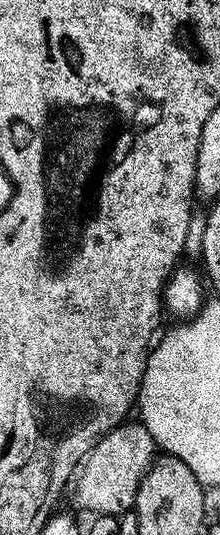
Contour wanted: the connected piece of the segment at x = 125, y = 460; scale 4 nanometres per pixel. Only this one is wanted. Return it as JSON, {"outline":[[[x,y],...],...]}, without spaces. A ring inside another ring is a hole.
{"outline":[[[124,421],[88,452],[73,486],[76,504],[91,514],[120,516],[130,511],[135,505],[140,482],[156,456],[157,447],[149,430],[140,421]]]}

